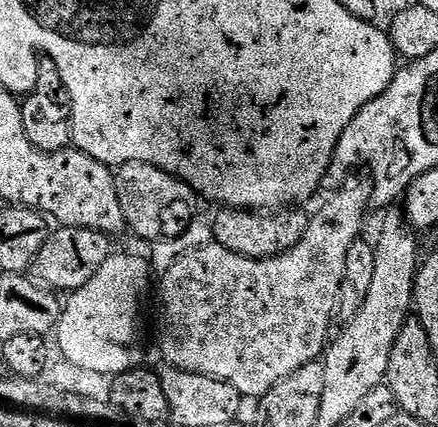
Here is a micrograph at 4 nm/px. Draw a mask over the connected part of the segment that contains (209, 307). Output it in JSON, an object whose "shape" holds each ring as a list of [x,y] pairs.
{"shape":[[[368,177],[356,178],[352,179],[352,181],[354,180],[353,183],[350,181],[348,185],[341,188],[346,188],[346,190],[341,190],[334,196],[333,214],[325,214],[322,218],[310,217],[309,227],[303,236],[303,240],[299,240],[299,244],[295,244],[290,250],[279,256],[274,258],[248,258],[247,256],[239,256],[222,246],[210,244],[197,249],[190,248],[178,257],[172,263],[170,269],[162,273],[159,278],[161,280],[161,295],[157,298],[157,346],[161,349],[162,356],[165,357],[164,361],[170,366],[186,370],[192,374],[211,376],[223,380],[227,384],[231,384],[231,388],[235,388],[246,399],[257,398],[257,400],[264,399],[265,395],[271,392],[271,388],[275,388],[275,384],[279,384],[299,368],[303,368],[309,362],[318,361],[331,338],[329,326],[333,322],[334,315],[338,312],[341,285],[343,284],[344,273],[347,272],[347,254],[350,252],[351,246],[362,237],[361,229],[365,226],[365,209],[371,206],[373,202],[372,181]]]}

